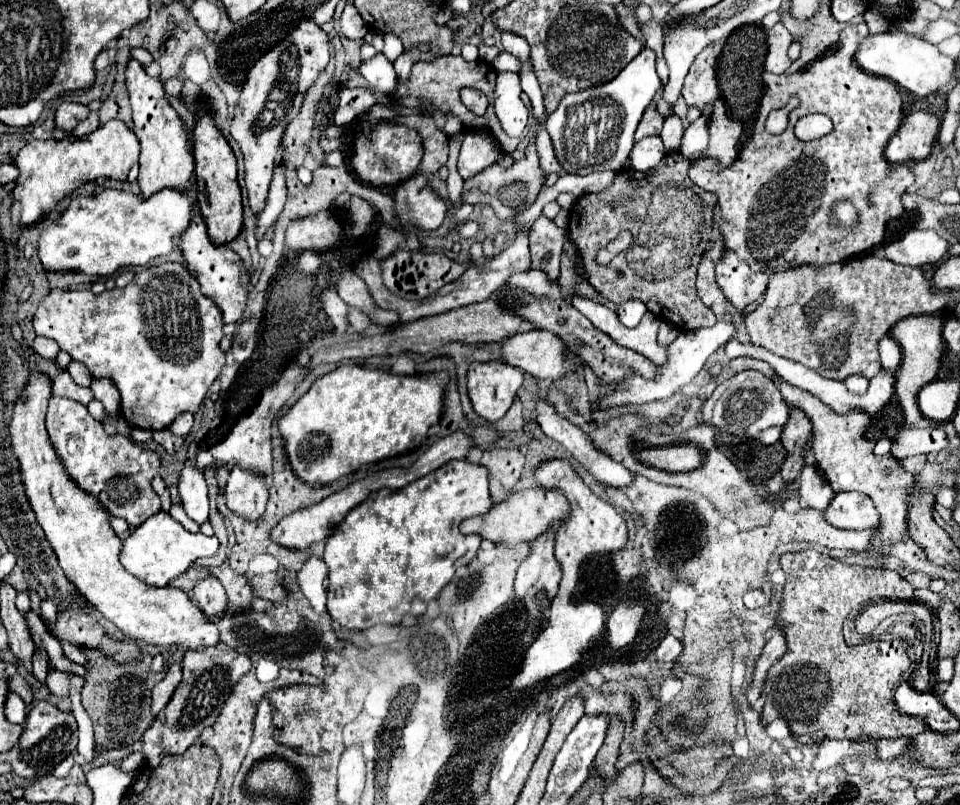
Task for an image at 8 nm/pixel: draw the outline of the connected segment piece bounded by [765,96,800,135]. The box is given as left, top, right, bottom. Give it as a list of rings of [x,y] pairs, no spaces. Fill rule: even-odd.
[[[792,96],[792,100],[788,102],[786,107],[772,111],[765,122],[766,131],[774,135],[784,132],[788,126],[788,114],[792,111],[792,108],[798,106],[798,102],[800,100],[796,96]]]

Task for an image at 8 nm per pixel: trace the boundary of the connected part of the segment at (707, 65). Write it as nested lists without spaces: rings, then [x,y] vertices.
[[[714,46],[704,48],[698,54],[698,58],[692,62],[684,88],[682,88],[682,96],[684,96],[686,104],[698,108],[704,116],[708,116],[706,106],[714,104],[720,98],[716,70],[714,70],[716,56],[718,56],[718,52]]]

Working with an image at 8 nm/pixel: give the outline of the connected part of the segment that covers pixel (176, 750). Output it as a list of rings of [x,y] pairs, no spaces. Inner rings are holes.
[[[220,642],[218,646],[210,646],[206,650],[188,650],[182,660],[182,670],[184,670],[184,678],[180,686],[176,688],[170,704],[162,710],[160,720],[152,722],[152,726],[146,730],[142,740],[134,742],[128,750],[118,748],[118,750],[104,750],[96,754],[90,762],[80,764],[84,772],[108,762],[120,762],[122,758],[126,758],[128,754],[136,750],[146,754],[146,762],[152,770],[156,770],[164,754],[184,754],[194,742],[198,742],[204,728],[216,722],[226,698],[232,692],[232,686],[250,670],[250,658],[244,654],[238,654],[236,650]]]

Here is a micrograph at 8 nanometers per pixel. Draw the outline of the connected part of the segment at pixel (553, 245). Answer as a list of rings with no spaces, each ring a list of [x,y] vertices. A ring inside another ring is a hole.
[[[538,218],[530,232],[530,270],[542,270],[550,282],[556,282],[560,274],[560,254],[568,238],[566,228],[558,228],[548,218]]]

